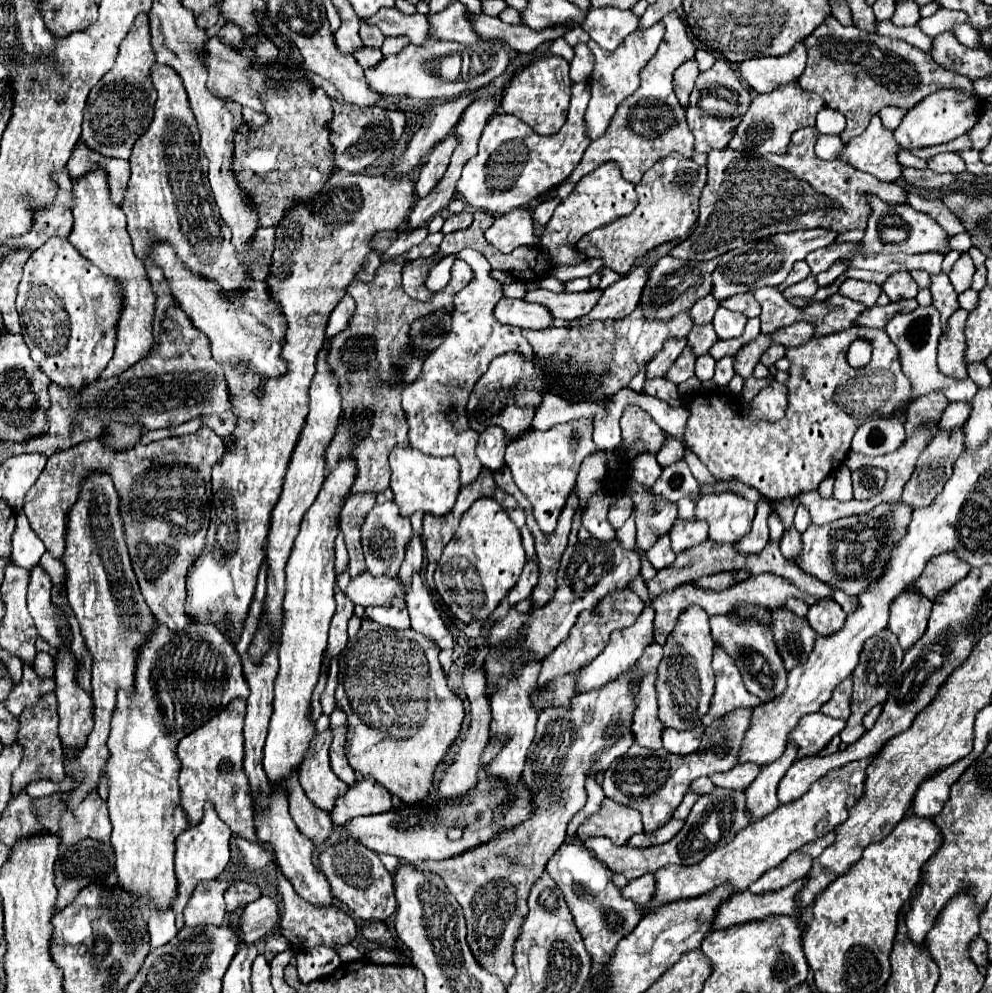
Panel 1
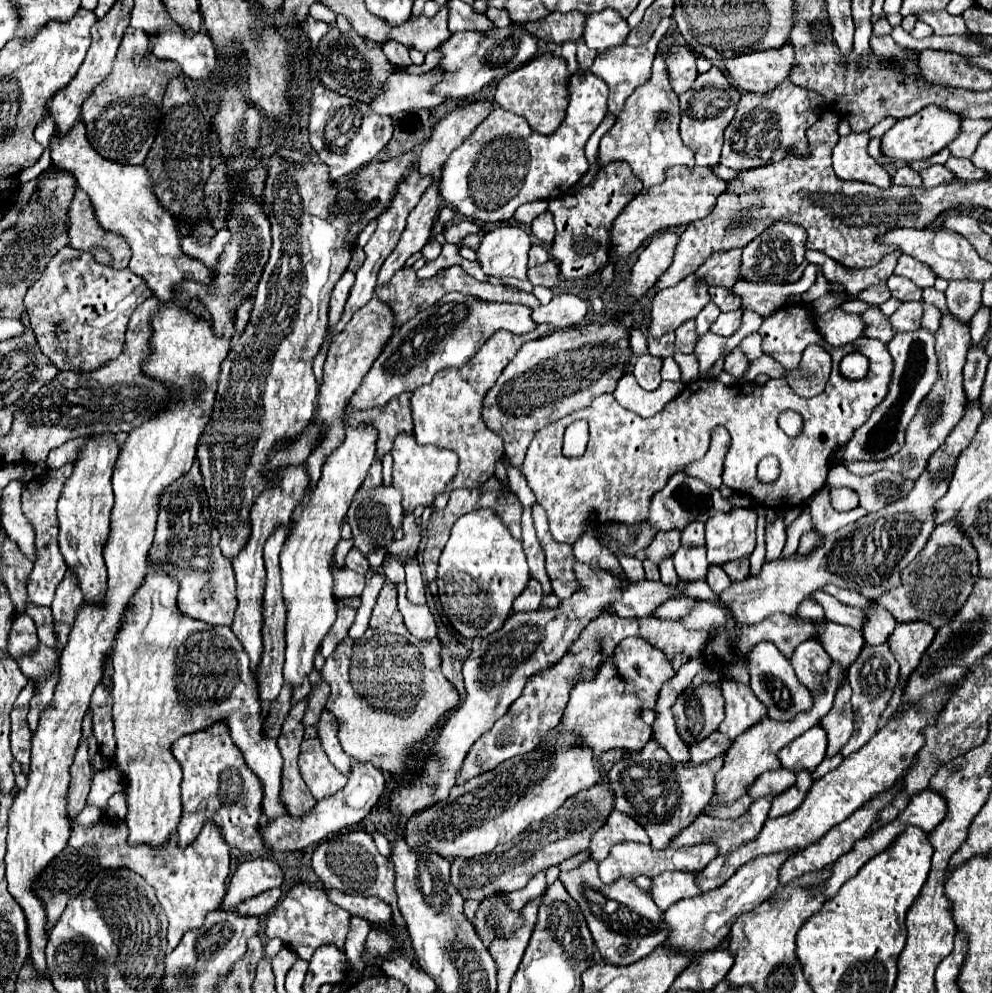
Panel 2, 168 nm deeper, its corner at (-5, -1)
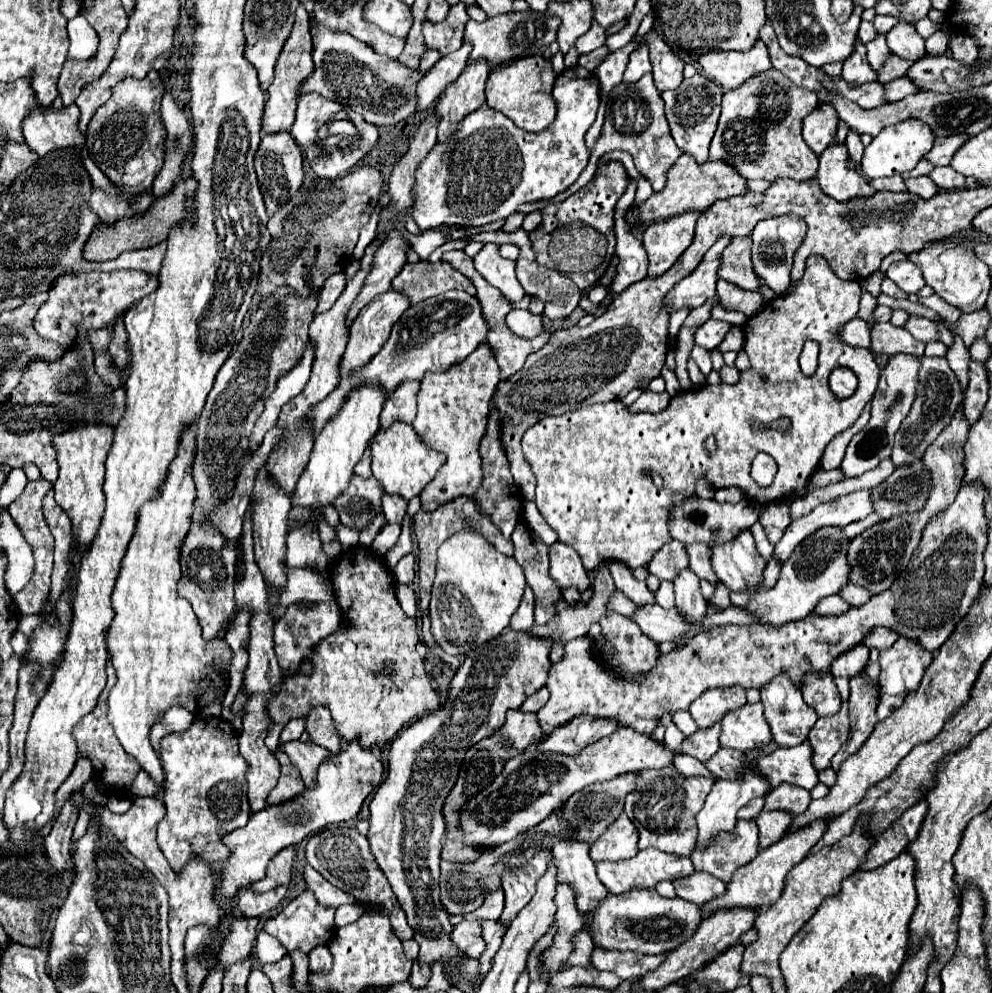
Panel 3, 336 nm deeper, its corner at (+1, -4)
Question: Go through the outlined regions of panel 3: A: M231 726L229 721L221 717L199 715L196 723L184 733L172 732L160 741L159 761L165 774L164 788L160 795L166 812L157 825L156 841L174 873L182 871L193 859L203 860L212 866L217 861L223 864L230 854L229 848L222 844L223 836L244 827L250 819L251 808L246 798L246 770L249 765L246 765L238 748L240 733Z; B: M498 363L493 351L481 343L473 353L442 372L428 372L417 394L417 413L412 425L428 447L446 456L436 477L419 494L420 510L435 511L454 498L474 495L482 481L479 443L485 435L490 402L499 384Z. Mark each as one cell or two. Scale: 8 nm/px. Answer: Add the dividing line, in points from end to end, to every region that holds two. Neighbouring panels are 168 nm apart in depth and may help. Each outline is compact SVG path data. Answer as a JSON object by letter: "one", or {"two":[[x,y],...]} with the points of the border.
{"A":"one","B":"one"}

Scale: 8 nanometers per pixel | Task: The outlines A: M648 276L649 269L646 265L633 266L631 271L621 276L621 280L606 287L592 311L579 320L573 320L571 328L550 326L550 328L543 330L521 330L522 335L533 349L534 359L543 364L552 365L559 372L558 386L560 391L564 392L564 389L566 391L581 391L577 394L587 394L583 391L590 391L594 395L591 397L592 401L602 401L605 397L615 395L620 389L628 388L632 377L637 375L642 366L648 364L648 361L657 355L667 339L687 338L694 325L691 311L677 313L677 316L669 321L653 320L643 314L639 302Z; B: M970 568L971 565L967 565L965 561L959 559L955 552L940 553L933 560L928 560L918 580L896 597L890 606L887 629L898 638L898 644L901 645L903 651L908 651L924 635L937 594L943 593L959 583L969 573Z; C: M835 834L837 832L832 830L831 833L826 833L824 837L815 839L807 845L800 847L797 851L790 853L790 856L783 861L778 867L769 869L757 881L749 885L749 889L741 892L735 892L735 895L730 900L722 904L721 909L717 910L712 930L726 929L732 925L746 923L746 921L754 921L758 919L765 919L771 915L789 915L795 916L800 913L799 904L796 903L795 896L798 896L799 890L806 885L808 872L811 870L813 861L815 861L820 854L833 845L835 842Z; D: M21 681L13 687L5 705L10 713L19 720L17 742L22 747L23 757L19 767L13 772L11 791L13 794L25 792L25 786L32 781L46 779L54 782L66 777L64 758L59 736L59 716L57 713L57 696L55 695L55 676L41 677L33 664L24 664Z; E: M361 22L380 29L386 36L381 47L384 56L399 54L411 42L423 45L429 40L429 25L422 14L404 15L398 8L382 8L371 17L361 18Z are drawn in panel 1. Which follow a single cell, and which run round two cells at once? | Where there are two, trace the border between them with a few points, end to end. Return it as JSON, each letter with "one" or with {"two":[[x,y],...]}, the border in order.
{"A":{"two":[[638,306],[620,319],[595,319],[582,328],[572,327]]},"B":{"two":[[908,589],[921,593],[932,602]]},"C":{"two":[[806,878],[797,878],[790,884],[777,890],[756,894],[748,890]]},"D":{"two":[[54,691],[49,690],[46,692],[35,702],[28,705],[18,717]]},"E":{"two":[[386,37],[405,35],[411,41]]}}

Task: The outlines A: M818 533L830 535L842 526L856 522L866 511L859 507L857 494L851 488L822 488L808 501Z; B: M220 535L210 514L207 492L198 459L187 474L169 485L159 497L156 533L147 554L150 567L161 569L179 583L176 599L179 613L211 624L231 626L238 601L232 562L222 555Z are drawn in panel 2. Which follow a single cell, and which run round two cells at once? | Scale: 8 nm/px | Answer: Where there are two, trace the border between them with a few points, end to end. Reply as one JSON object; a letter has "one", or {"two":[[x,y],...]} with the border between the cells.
{"A":{"two":[[830,489],[829,502],[835,509],[846,511],[858,507]]},"B":"one"}

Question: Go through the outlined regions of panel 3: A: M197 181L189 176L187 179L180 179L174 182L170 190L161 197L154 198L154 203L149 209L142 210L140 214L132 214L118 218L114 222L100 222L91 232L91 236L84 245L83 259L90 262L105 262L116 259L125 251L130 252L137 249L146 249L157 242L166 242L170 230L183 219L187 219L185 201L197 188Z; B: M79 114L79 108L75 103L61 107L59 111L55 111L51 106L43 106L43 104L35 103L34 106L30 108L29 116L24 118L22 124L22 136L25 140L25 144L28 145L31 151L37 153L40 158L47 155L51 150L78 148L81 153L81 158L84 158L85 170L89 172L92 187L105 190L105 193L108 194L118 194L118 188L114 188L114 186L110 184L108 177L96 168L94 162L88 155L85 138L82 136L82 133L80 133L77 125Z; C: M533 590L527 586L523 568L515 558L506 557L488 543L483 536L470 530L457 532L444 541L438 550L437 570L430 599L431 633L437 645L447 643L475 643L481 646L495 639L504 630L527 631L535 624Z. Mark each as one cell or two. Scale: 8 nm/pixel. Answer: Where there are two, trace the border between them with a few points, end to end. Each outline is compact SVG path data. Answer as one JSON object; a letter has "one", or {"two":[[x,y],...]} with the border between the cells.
{"A":"one","B":"one","C":{"two":[[526,585],[516,611],[509,621],[509,626]]}}

